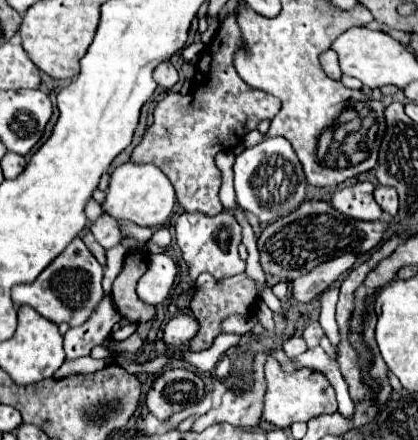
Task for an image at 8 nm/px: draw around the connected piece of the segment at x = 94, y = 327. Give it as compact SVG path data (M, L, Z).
M104 294L102 302L92 312L92 316L84 324L70 328L64 334L66 358L74 360L74 358L80 358L80 356L88 356L94 346L100 346L102 342L106 342L110 338L112 326L120 320L122 320L122 316L118 314L112 296Z

